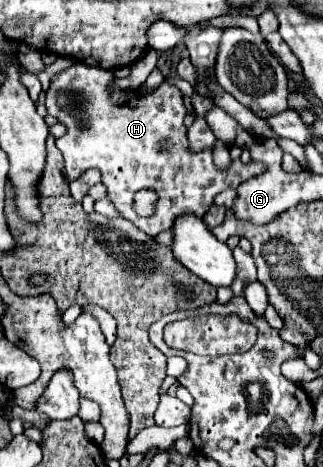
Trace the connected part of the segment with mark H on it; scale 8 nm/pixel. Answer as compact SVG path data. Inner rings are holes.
M81 65L73 75L57 77L47 91L47 111L67 125L67 133L55 139L57 149L65 159L65 177L73 179L73 173L97 167L103 175L103 183L109 189L109 199L117 211L129 219L135 227L147 235L157 235L171 229L173 219L181 211L191 211L199 217L207 213L213 205L213 197L225 187L237 187L241 181L259 175L265 167L261 163L249 161L241 163L239 159L231 163L229 171L221 173L211 159L211 149L201 153L189 153L187 149L187 131L183 125L185 107L183 95L175 85L163 83L151 95L143 97L135 91L107 89L107 83L113 79L109 71L97 71L95 67ZM58 91L73 91L82 98L75 110L63 109L57 105ZM71 111L81 111L81 118L88 123L87 127L77 131L77 123ZM165 141L159 149L159 143ZM141 189L153 189L159 199L155 203L155 213L151 217L141 217L135 213L135 193Z

